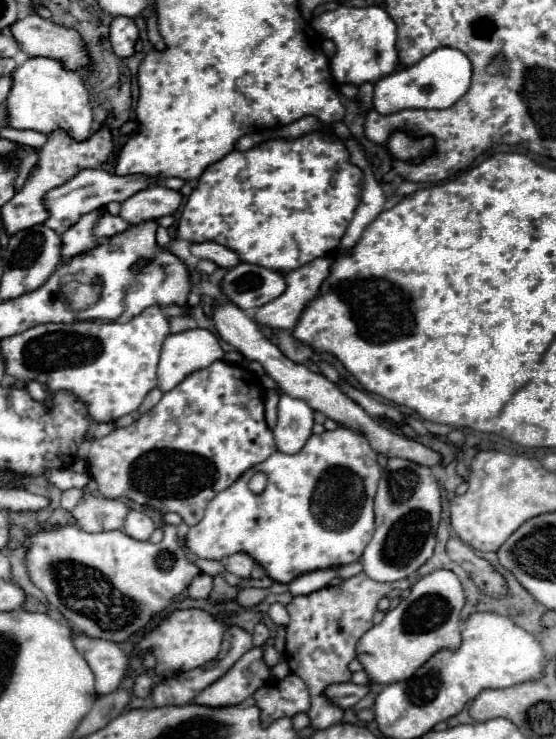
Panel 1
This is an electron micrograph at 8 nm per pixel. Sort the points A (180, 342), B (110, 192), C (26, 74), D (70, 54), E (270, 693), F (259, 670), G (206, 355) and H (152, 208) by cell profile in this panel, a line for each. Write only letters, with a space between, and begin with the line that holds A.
A G
B
C
D
E
F
H

